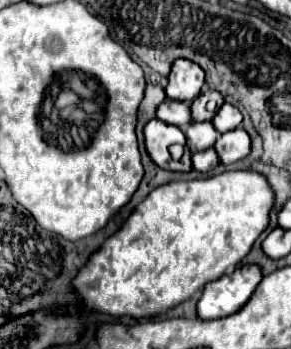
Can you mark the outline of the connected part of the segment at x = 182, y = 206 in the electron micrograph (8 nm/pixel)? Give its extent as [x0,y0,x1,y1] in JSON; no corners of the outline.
[75,170,275,318]

